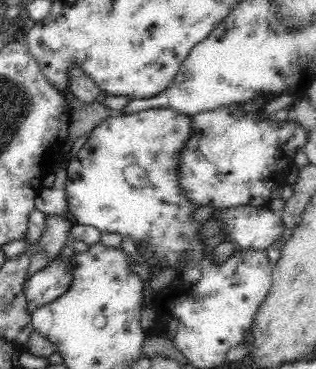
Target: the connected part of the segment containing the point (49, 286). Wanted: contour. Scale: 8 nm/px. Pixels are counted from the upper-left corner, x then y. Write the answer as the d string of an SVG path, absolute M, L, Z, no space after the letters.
M58 259L29 276L25 284L26 311L31 314L54 302L70 286L70 262Z

